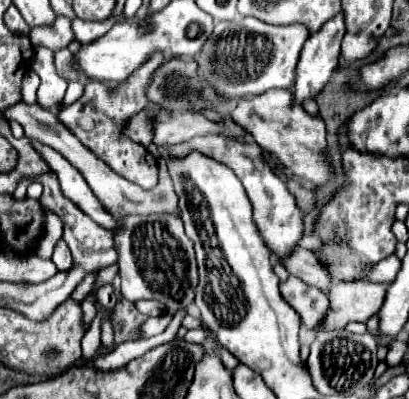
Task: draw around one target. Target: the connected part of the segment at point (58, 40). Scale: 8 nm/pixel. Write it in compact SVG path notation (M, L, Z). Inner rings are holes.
M56 16L52 24L32 28L30 32L32 46L46 46L50 50L60 50L68 46L70 40L74 40L74 34L70 32L70 20L64 16Z

